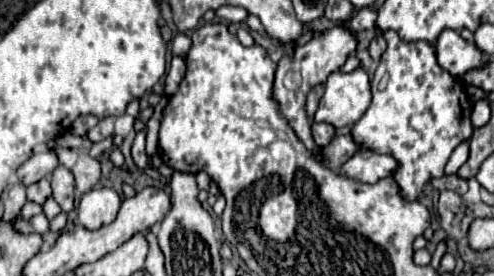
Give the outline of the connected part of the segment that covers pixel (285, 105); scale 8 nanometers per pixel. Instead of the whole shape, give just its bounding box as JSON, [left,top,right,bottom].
[273,23,357,155]

